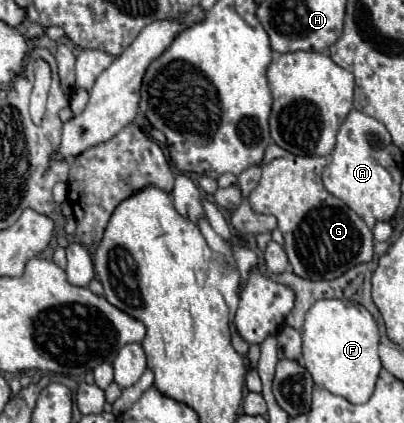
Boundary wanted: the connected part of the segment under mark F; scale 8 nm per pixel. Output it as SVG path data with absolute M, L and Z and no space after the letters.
M321 299L307 311L301 335L303 345L298 362L311 373L319 387L345 397L349 403L369 401L381 371L381 361L377 355L379 329L363 305L349 299Z

